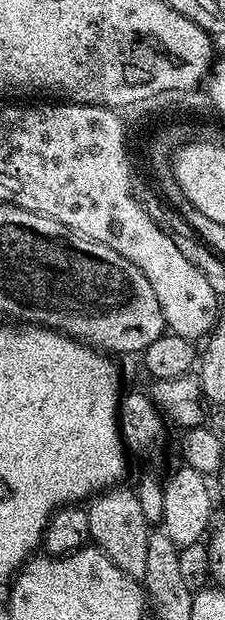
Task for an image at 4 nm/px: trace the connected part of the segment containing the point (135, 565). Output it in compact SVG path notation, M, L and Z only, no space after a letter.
M112 486L90 497L85 511L89 518L89 534L94 547L101 549L125 574L142 581L146 577L147 553L152 529L134 487Z

